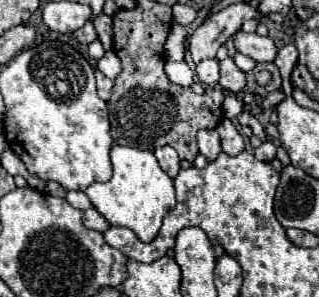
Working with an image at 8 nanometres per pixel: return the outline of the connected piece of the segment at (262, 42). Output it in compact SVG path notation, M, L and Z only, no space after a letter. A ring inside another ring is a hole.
M238 30L234 34L234 46L238 52L250 56L256 62L272 62L276 58L276 44L272 38L264 38L258 34L246 34Z

